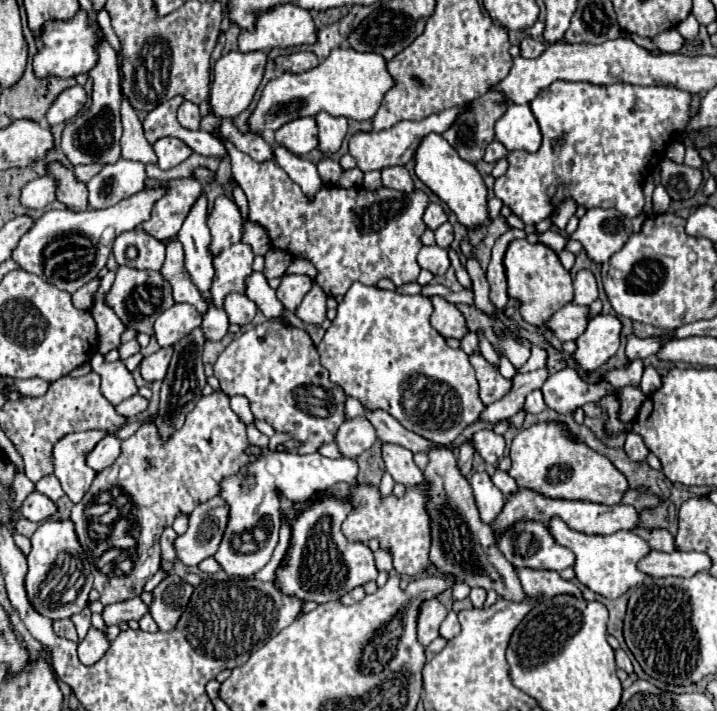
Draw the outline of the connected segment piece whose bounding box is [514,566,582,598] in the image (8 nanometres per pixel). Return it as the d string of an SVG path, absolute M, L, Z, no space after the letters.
M516 568L520 584L528 596L558 596L558 594L572 594L582 596L580 590L572 584L562 580L556 572L550 570L534 570L534 568Z

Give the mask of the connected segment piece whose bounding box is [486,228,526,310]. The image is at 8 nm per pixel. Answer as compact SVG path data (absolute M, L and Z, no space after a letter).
M510 228L508 232L504 232L494 248L492 248L492 260L488 264L488 270L486 270L486 278L488 278L488 284L490 284L490 298L494 302L494 306L498 310L504 310L506 302L508 302L508 292L506 292L506 270L504 270L504 254L506 254L506 248L510 246L512 240L516 238L526 238L526 232L524 230L516 230L516 228Z

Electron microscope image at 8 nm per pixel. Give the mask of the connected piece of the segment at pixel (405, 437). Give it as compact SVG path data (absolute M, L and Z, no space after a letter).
M366 410L366 418L372 422L372 426L378 430L378 438L382 442L392 442L400 444L412 452L428 452L432 446L430 440L424 440L422 436L416 436L414 432L406 430L396 418L392 418L384 410Z

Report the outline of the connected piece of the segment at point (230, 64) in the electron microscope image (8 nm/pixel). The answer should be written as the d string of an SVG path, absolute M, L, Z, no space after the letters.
M256 50L256 52L228 52L228 54L224 54L214 64L214 82L212 82L212 88L210 88L210 104L212 104L212 112L216 116L234 118L242 110L248 108L248 104L250 104L256 88L262 82L266 60L268 60L268 52L266 50Z

